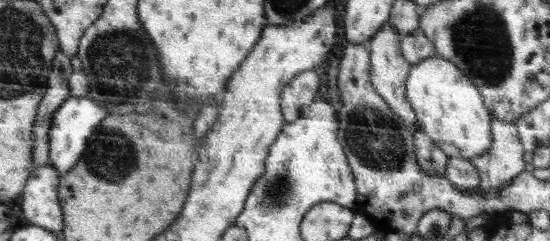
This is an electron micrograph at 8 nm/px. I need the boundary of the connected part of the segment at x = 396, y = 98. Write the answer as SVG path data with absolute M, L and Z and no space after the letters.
M388 24L383 27L368 41L368 50L372 52L372 86L382 96L382 99L400 117L401 122L410 127L410 134L416 134L416 111L406 96L405 83L409 79L413 66L407 62L401 52L401 35L396 28Z

